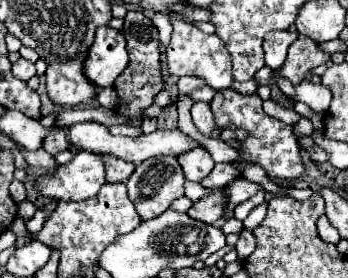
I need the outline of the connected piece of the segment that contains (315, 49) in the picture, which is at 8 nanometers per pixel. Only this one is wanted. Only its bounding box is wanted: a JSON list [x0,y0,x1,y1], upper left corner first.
[282,34,331,86]

